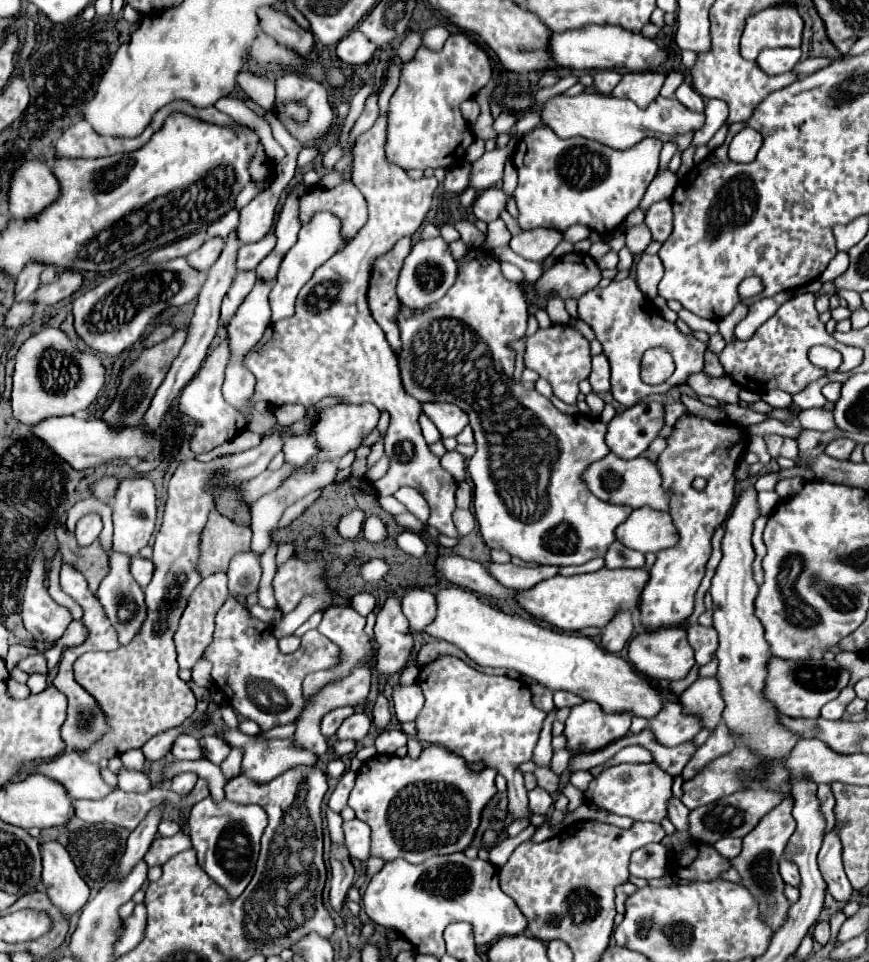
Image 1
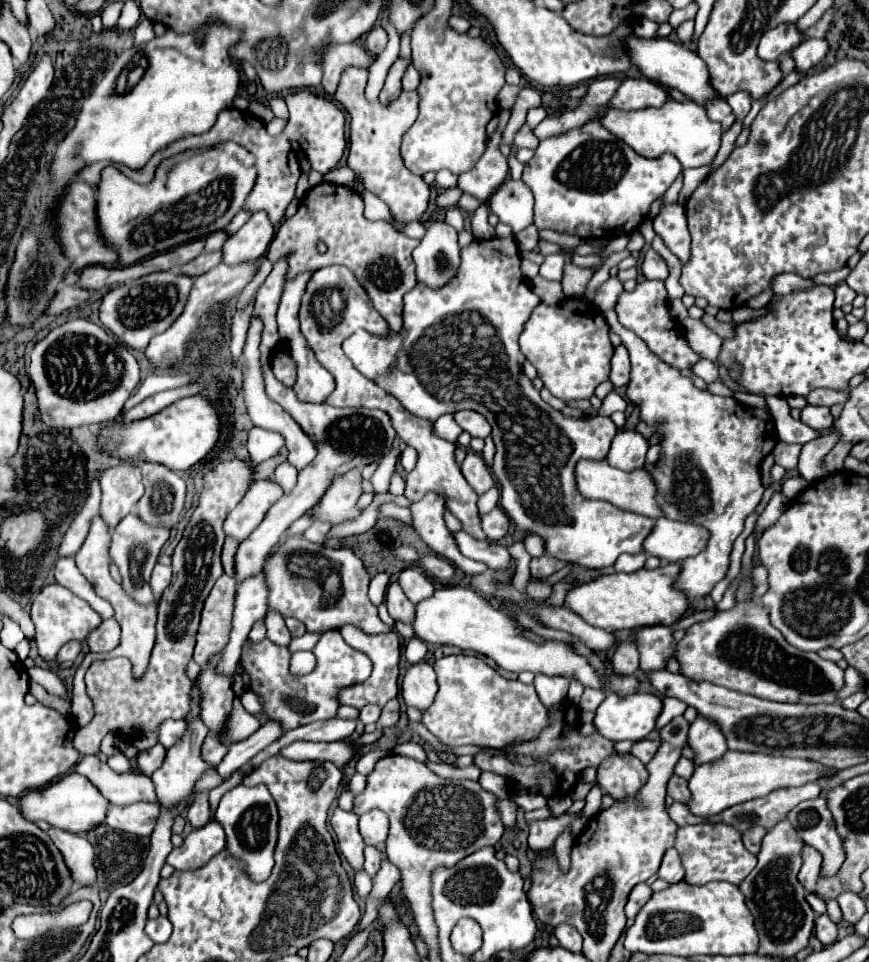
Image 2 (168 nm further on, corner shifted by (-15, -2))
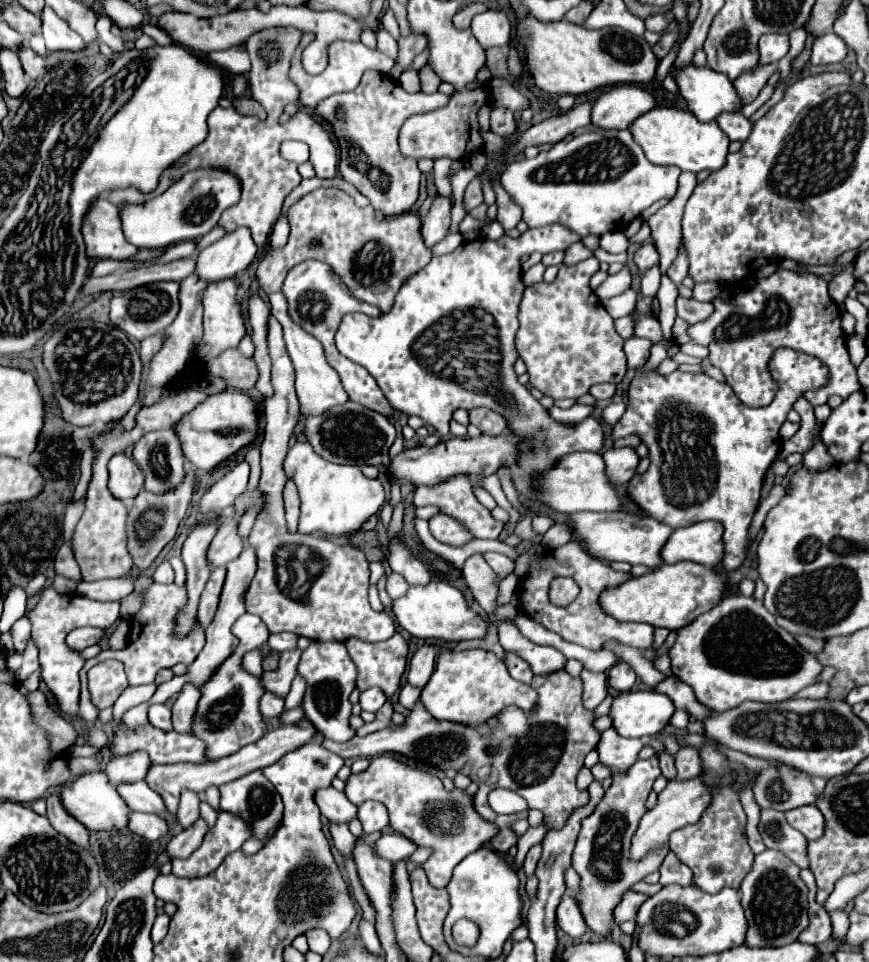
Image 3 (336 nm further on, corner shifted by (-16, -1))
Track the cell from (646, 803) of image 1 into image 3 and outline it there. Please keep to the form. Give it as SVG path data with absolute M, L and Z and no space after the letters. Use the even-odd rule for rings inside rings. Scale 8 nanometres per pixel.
M608 728L602 732L596 750L600 752L600 762L606 764L612 772L624 772L638 760L638 752L642 750L642 746L642 740L622 738L616 728Z

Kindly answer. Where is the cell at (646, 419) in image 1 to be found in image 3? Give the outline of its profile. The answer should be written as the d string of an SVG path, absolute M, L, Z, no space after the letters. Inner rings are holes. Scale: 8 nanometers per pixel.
M610 448L604 452L604 462L608 468L608 476L612 476L612 484L624 486L636 474L638 454L632 448Z

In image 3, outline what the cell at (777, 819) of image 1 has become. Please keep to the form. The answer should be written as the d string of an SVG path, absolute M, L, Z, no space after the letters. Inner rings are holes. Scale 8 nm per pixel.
M764 850L756 856L752 870L740 886L740 898L748 920L748 946L786 946L798 940L798 934L808 926L808 888L800 880L800 868L778 850Z

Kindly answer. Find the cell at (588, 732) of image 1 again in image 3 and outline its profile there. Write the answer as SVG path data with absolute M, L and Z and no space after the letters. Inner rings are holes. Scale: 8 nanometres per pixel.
M654 690L622 692L612 704L614 728L620 736L642 738L662 732L674 714L674 702Z

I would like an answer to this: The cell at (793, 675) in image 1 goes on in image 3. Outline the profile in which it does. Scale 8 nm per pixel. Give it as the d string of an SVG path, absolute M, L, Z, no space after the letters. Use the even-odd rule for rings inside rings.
M742 594L724 598L704 616L698 616L692 624L676 632L676 642L668 652L672 662L672 674L694 690L700 704L714 712L726 712L740 706L746 700L756 702L782 702L816 682L822 666L814 654L802 650L790 632L784 632L774 622L774 616L764 608L762 600L746 598Z

